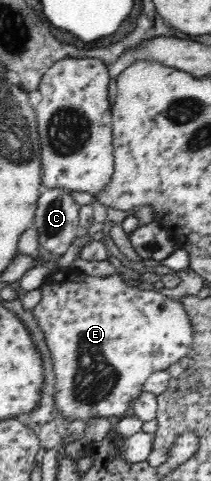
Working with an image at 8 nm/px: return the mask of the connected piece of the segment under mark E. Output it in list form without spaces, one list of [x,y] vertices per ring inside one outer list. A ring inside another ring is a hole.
[[[59,269],[49,273],[39,289],[41,300],[31,312],[44,333],[44,342],[50,352],[52,365],[49,369],[54,373],[52,406],[62,418],[86,422],[95,417],[124,415],[130,403],[140,395],[142,383],[156,371],[184,358],[192,347],[191,321],[178,300],[169,299],[156,290],[129,286],[116,274],[102,279]]]

